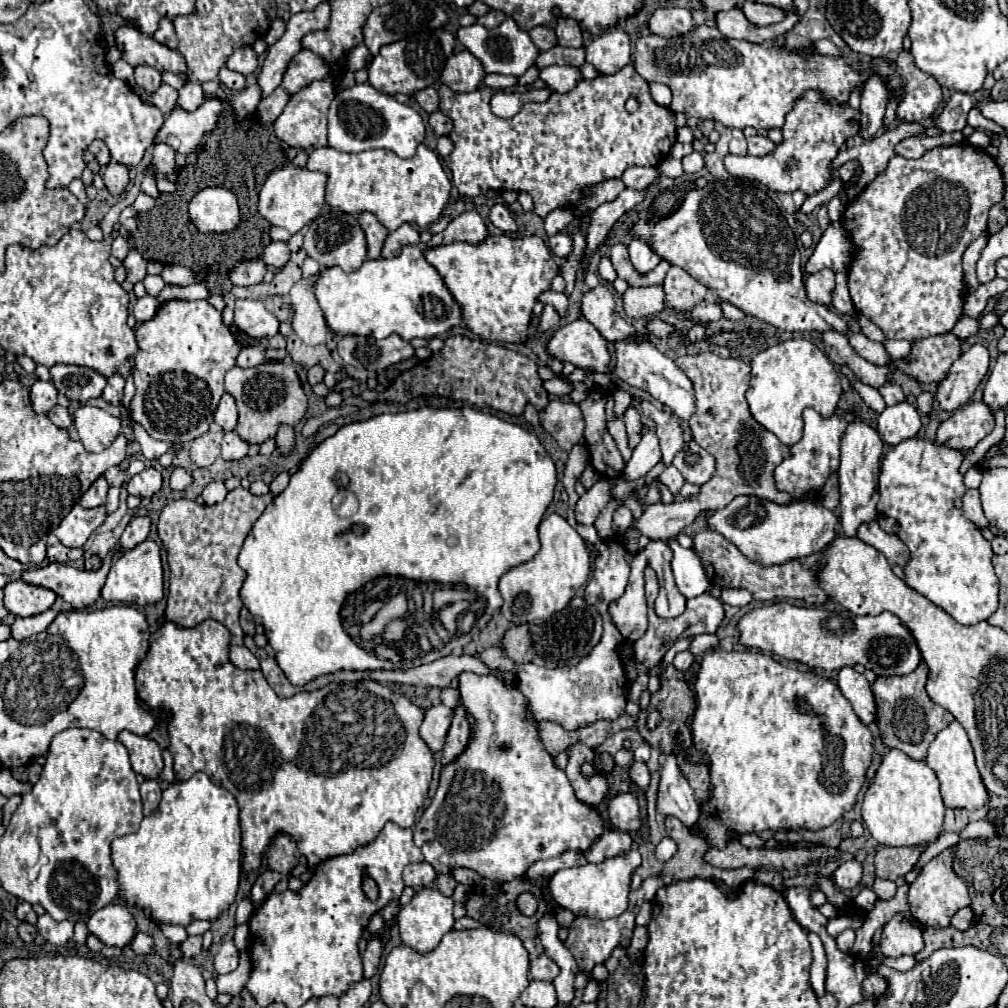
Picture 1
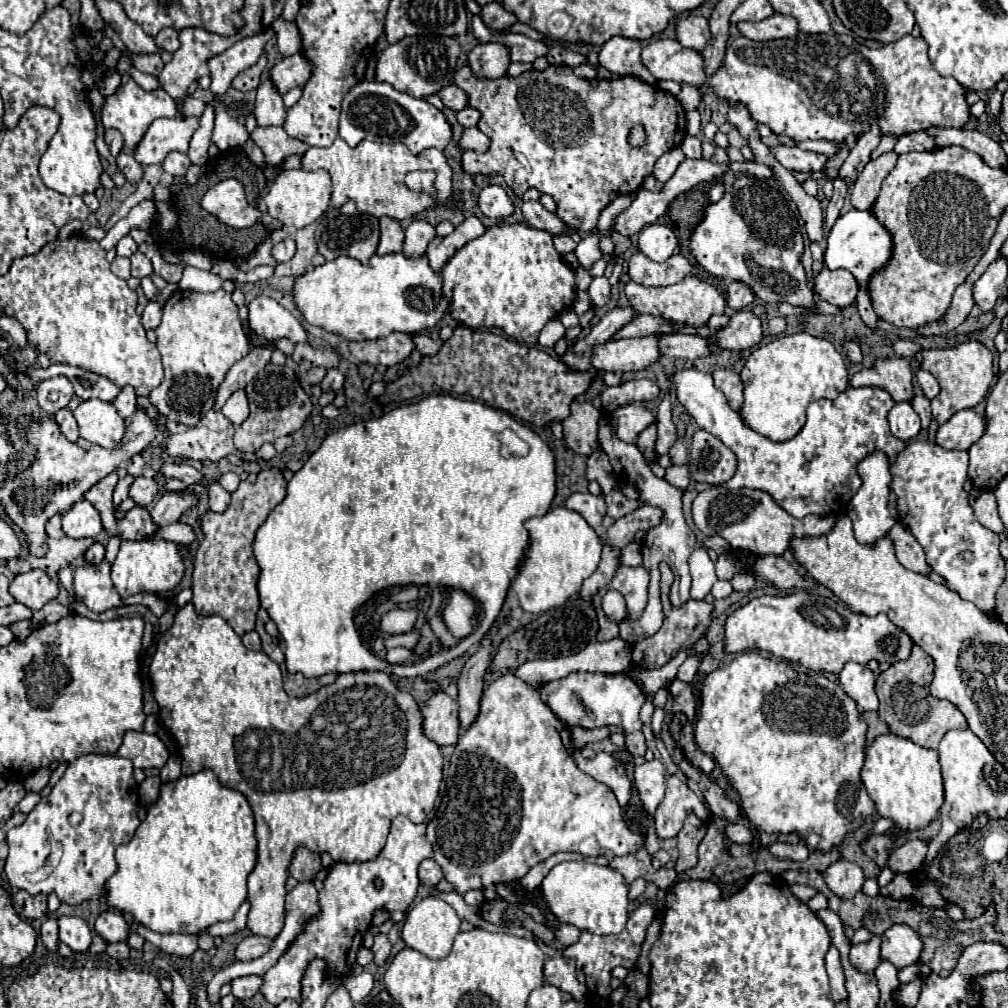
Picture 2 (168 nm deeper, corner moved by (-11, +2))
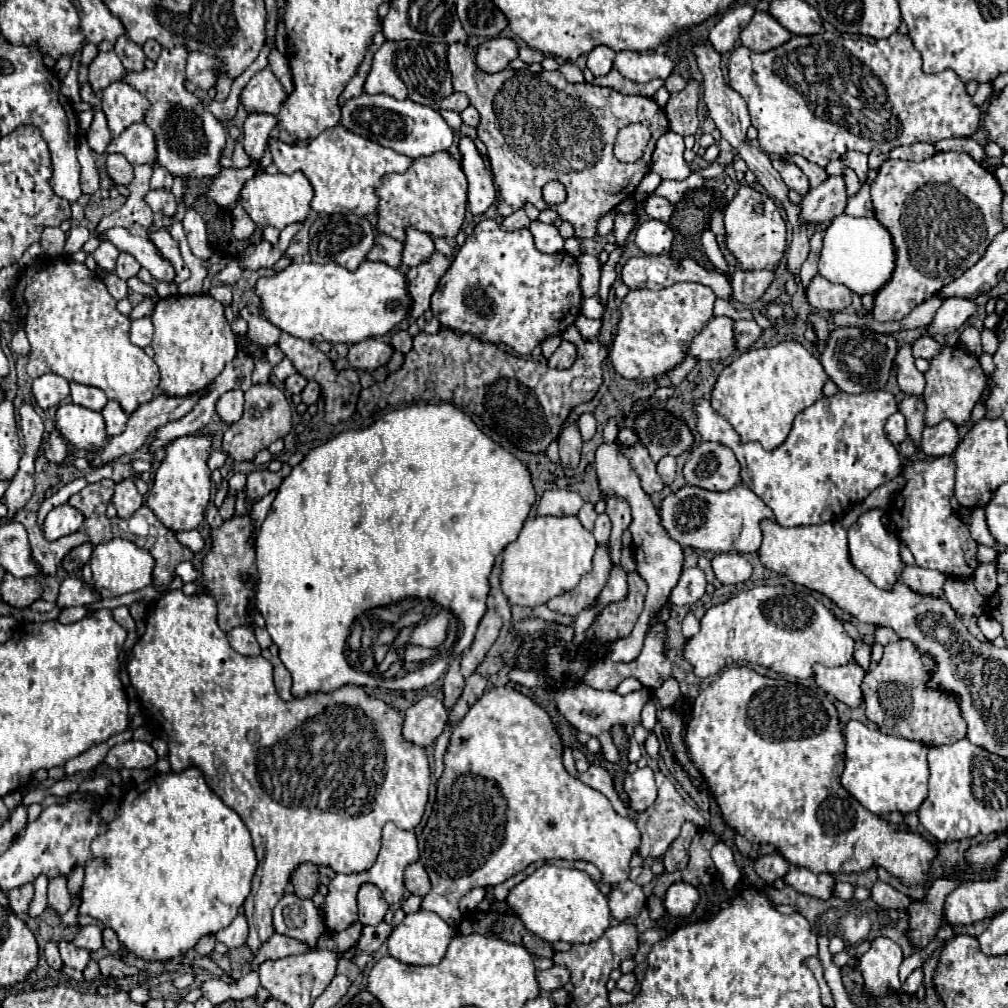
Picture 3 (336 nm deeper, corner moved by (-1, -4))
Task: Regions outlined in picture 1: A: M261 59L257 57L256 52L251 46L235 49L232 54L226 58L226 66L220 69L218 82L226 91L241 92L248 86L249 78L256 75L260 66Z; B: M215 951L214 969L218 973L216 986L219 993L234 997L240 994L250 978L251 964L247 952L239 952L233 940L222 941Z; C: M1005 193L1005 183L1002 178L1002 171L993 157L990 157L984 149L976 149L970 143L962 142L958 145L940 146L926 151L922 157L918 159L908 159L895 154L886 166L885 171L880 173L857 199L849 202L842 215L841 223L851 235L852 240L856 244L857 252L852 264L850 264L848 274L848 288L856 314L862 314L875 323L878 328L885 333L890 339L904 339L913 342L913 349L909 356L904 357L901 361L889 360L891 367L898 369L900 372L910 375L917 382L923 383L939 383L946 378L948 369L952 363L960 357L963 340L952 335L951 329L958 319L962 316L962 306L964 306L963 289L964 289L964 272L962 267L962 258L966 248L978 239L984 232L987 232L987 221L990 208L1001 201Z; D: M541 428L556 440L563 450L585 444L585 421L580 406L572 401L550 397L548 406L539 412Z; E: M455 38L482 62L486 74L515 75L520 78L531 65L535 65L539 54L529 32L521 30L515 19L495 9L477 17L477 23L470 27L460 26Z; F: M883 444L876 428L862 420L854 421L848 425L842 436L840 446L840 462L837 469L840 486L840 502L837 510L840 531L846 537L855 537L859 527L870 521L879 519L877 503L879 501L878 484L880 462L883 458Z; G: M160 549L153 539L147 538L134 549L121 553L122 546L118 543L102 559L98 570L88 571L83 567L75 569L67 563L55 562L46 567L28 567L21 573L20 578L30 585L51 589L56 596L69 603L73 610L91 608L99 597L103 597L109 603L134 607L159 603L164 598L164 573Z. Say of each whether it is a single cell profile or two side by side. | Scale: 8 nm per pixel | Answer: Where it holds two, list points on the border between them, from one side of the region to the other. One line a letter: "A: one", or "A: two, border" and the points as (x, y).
A: two, border (225, 67), (241, 72), (249, 77)
B: two, border (241, 952), (238, 955), (237, 966), (229, 972), (218, 975)
C: two, border (950, 332), (919, 338), (913, 342)
D: one
E: two, border (507, 16), (492, 28), (487, 28), (477, 23)
F: one
G: two, border (121, 553), (109, 566), (109, 571), (100, 589), (101, 596)

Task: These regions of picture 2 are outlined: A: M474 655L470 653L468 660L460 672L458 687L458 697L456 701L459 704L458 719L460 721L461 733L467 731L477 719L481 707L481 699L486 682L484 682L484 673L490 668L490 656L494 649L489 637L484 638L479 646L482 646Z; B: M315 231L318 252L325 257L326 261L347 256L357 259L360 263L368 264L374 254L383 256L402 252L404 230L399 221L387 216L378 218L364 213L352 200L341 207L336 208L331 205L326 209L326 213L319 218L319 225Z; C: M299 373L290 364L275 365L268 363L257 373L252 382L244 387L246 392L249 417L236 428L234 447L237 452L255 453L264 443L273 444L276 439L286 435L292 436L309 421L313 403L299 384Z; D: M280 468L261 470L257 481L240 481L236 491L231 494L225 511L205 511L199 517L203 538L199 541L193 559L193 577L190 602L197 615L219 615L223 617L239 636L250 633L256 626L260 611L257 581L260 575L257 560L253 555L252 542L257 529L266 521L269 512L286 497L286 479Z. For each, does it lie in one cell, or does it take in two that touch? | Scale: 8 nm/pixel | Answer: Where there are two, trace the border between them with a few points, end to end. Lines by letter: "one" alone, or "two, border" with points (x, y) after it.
A: one
B: two, border (379, 218), (379, 240), (375, 249), (376, 253)
C: one
D: one

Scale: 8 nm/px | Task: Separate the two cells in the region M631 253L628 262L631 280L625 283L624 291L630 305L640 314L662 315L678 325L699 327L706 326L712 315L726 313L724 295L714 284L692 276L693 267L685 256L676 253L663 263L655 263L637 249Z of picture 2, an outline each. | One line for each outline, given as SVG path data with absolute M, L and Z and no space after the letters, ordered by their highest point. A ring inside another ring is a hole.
M637 249L631 251L628 274L630 281L644 287L666 287L675 285L686 276L692 276L693 267L690 261L678 253L671 255L663 263L655 263Z
M686 276L675 285L666 287L644 287L629 281L624 286L625 294L630 305L640 314L662 315L665 319L672 320L678 325L692 325L692 327L706 326L712 315L726 313L724 295L714 286L699 277Z

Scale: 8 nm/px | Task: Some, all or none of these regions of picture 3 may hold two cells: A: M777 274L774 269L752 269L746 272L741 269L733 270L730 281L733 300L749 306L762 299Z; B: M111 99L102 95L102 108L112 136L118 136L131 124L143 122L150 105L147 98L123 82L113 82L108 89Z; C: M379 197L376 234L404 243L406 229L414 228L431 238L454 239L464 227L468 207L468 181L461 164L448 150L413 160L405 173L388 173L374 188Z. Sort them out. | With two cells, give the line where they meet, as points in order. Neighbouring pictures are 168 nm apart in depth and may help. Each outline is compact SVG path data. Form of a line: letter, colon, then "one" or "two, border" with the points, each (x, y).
A: one
B: one
C: one

